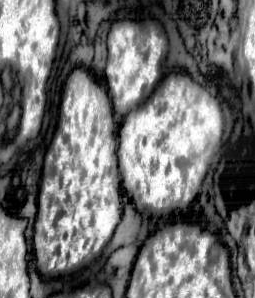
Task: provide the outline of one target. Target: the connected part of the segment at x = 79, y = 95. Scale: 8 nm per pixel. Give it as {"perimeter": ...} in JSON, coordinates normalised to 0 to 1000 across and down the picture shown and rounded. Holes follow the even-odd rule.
{"perimeter":[[[325,218],[286,225],[255,265],[224,433],[176,513],[153,634],[169,634],[169,668],[153,641],[153,715],[129,789],[153,916],[231,930],[373,876],[475,735],[482,628],[459,560],[459,406],[443,346],[412,292]],[[192,668],[200,681],[216,674],[216,701],[192,688]]]}

